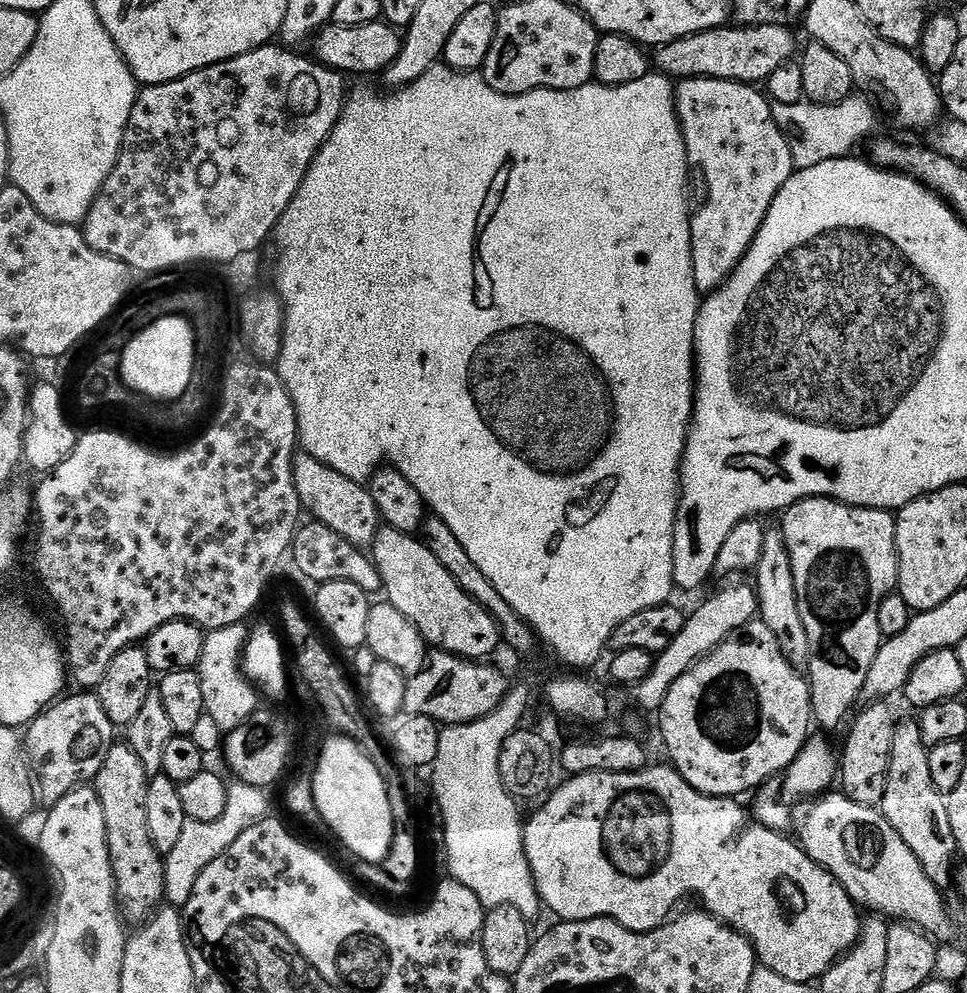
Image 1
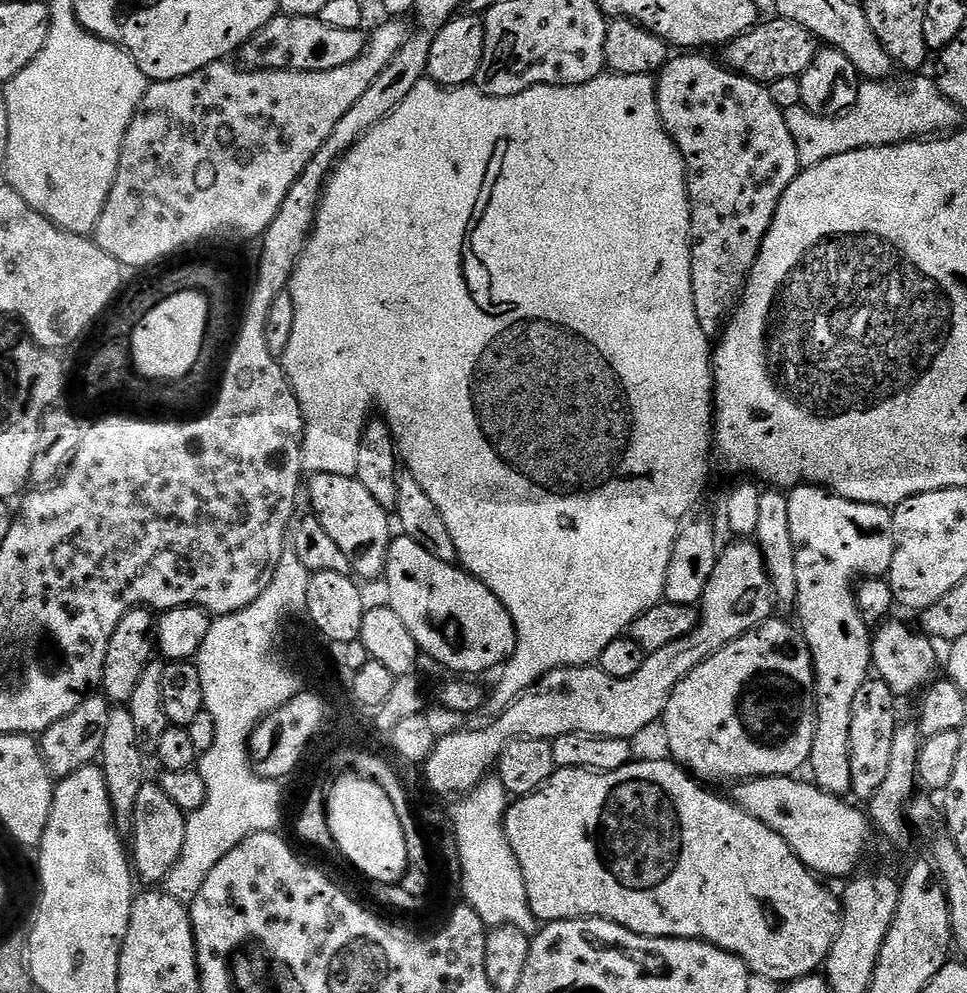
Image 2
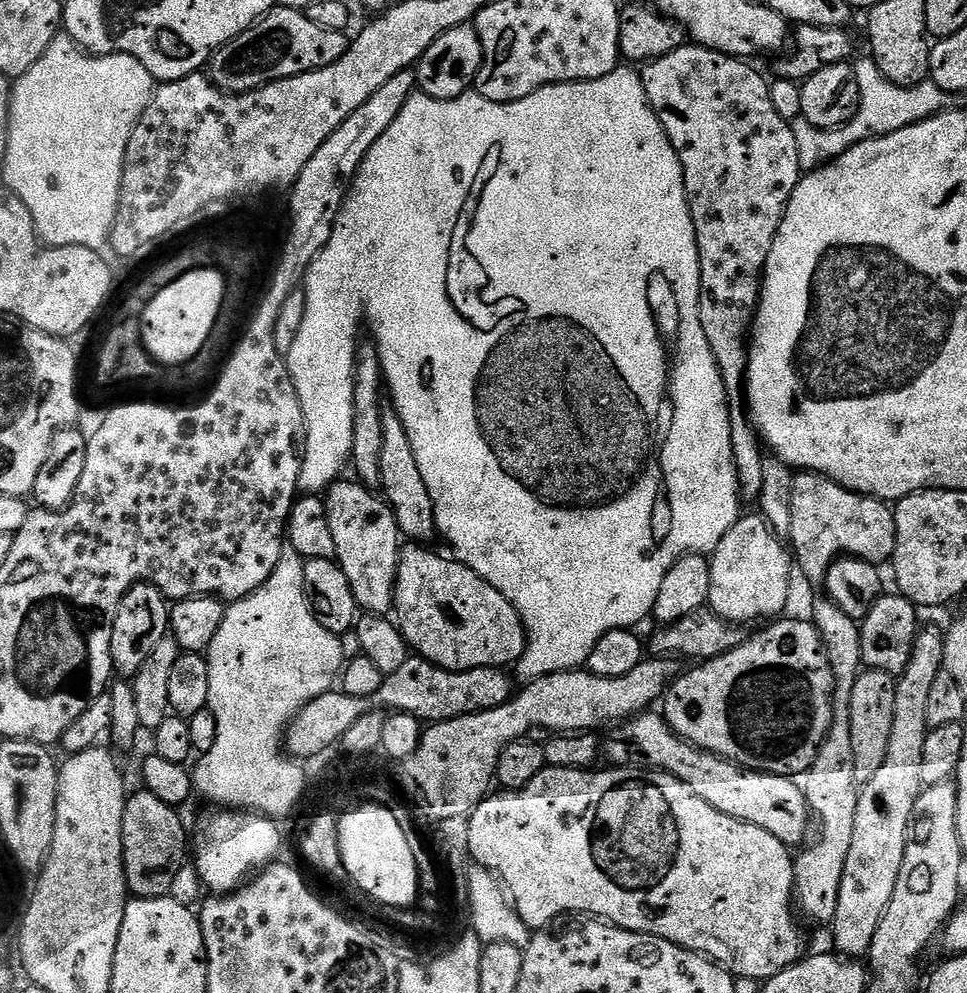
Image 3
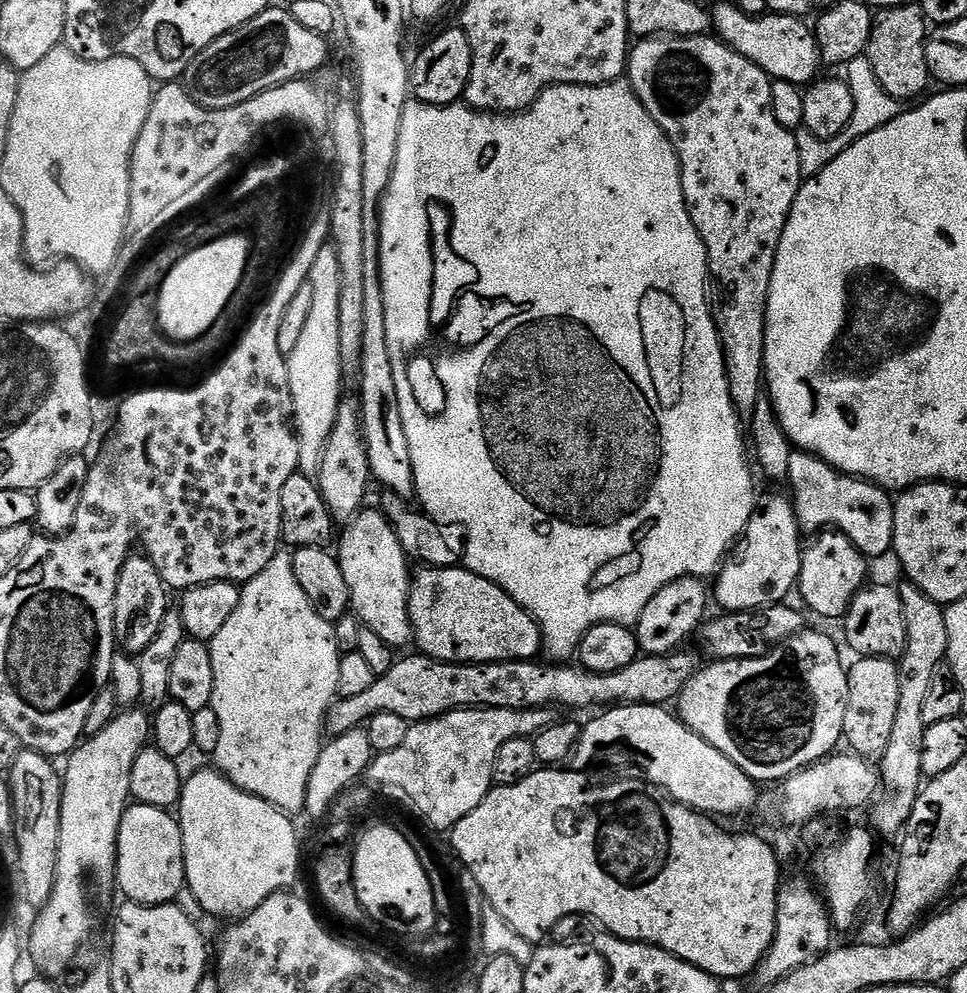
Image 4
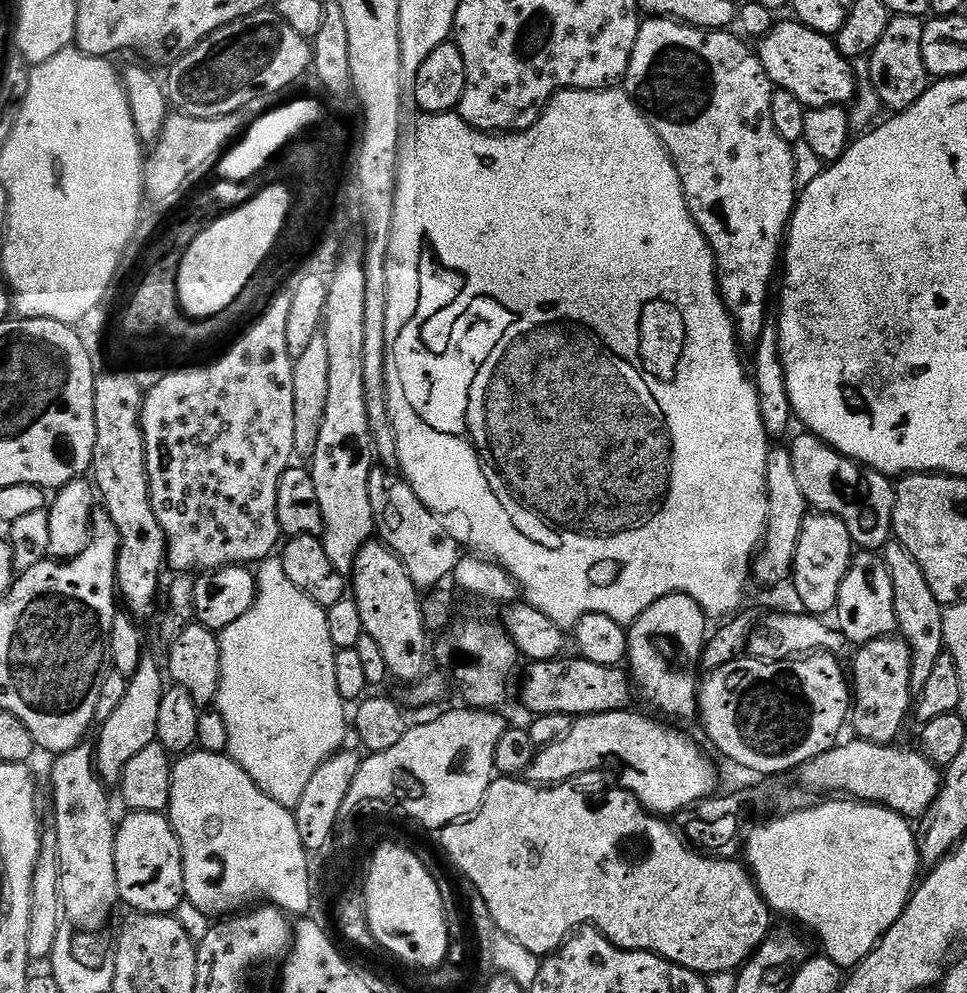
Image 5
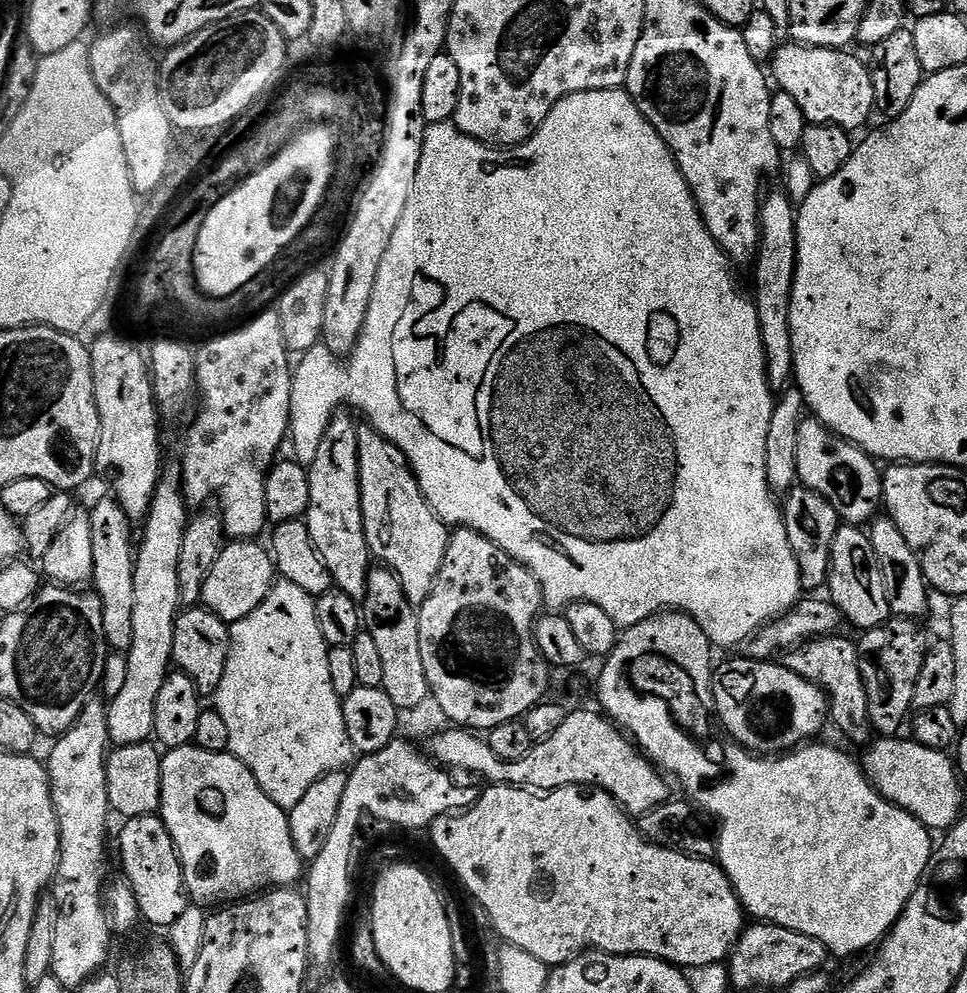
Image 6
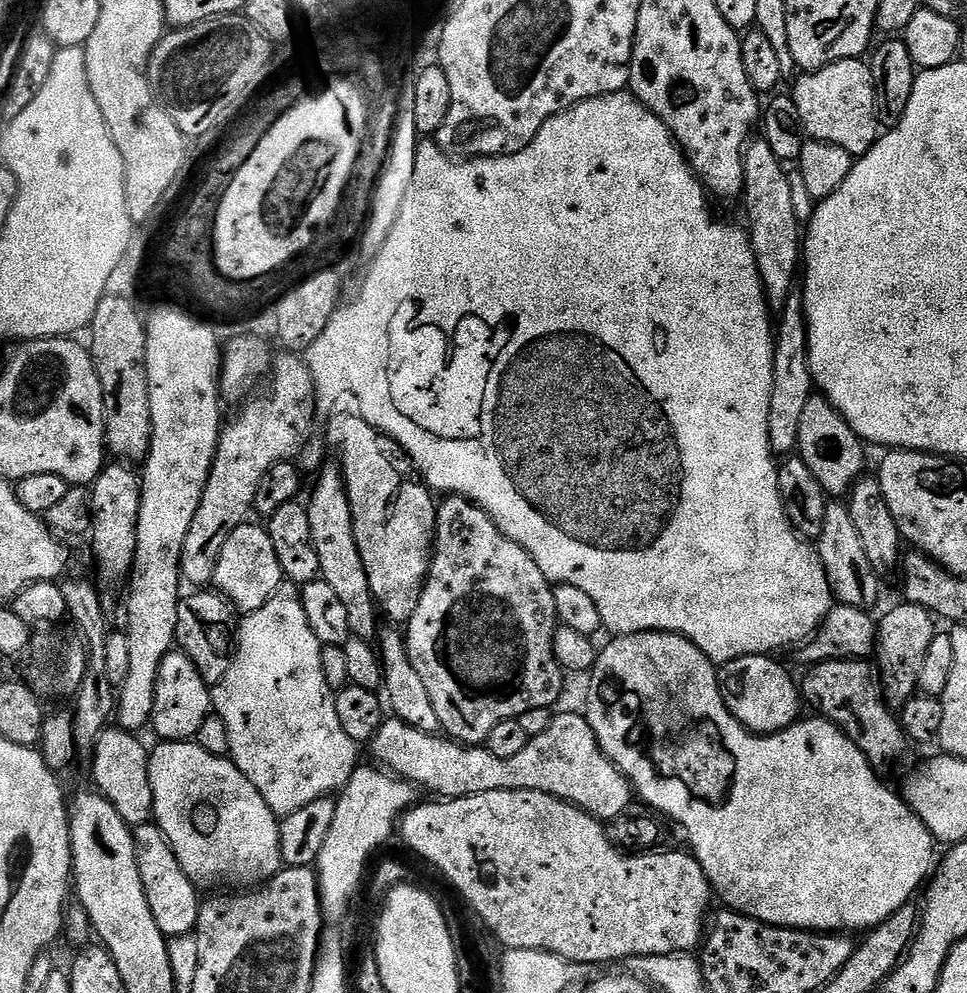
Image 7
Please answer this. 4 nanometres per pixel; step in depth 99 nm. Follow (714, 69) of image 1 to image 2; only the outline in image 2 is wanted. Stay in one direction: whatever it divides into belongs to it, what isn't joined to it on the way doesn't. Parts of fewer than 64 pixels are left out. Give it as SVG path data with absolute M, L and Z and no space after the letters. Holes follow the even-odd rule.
M771 19L757 23L755 28L722 48L722 60L727 67L765 86L778 82L778 78L799 78L806 70L810 70L810 62L814 62L818 51L817 38L810 34L810 30L806 30L806 26L798 26L798 22L789 20Z

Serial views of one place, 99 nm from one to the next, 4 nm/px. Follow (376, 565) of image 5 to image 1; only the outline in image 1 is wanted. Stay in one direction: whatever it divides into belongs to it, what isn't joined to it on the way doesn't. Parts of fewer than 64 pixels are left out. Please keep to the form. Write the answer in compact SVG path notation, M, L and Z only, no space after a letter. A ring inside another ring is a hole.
M307 454L297 455L292 462L294 486L298 490L301 509L308 512L313 521L330 526L334 534L342 534L346 542L356 548L367 549L376 541L376 532L382 527L380 511L374 506L374 498L359 480L346 478L330 466L318 462L318 458Z

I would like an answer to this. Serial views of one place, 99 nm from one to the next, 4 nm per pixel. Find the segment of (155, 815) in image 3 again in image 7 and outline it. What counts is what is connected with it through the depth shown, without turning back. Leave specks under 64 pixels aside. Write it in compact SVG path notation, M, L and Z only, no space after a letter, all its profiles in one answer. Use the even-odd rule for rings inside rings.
M155 822L137 824L134 828L134 850L138 862L138 874L142 874L142 886L146 890L146 902L150 902L150 914L158 922L158 930L166 938L195 933L202 907L201 897L192 879L182 870L170 842Z

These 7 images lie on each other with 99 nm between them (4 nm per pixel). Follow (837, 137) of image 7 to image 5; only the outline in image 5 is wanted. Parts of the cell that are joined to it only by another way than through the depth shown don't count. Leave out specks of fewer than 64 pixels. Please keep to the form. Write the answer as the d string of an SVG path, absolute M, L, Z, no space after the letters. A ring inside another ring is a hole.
M789 18L776 22L766 35L760 37L758 45L760 45L760 48L758 47L760 61L773 85L794 94L794 98L798 98L798 102L802 102L805 108L848 106L855 101L858 77L854 71L853 61L841 54L833 37L823 36L821 32L810 30L799 20Z

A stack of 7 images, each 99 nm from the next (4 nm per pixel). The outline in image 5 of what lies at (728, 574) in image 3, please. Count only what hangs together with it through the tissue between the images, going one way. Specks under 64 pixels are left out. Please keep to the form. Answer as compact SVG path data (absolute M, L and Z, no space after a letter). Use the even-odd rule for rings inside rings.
M773 447L766 462L766 494L768 495L768 526L764 530L762 547L750 569L760 584L780 584L792 575L792 563L798 546L798 530L810 509L798 481L794 479L794 462L787 447Z

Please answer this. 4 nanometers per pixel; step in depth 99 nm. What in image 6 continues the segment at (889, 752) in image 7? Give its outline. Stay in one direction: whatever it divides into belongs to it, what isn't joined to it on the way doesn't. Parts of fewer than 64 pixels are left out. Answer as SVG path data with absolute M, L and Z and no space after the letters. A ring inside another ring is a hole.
M843 634L821 636L812 639L785 652L782 663L794 674L806 678L810 683L818 685L828 697L828 714L830 724L842 735L854 743L864 746L873 739L874 729L870 722L866 686L860 673L860 654L855 643L852 644Z

